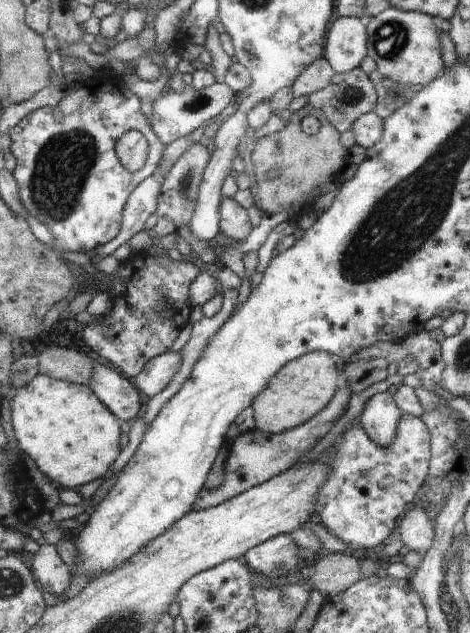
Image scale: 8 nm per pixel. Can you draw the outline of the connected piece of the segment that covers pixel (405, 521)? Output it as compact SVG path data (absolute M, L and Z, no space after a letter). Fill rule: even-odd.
M419 503L405 509L397 523L397 531L406 548L422 555L428 550L433 537L430 512Z

